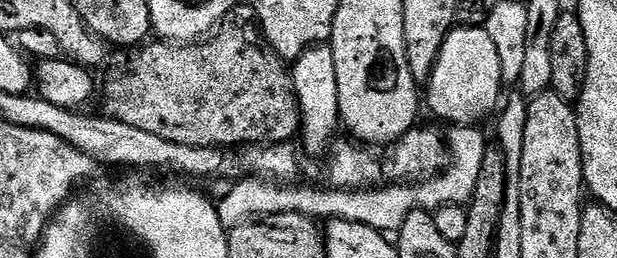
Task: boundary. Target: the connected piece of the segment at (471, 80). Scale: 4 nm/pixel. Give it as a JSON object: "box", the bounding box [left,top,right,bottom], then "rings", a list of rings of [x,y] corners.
{"box":[426,25,504,127],"rings":[[[457,25],[446,36],[437,64],[426,83],[426,106],[453,127],[480,124],[484,117],[501,105],[500,85],[504,82],[504,66],[494,40],[483,28]]]}

